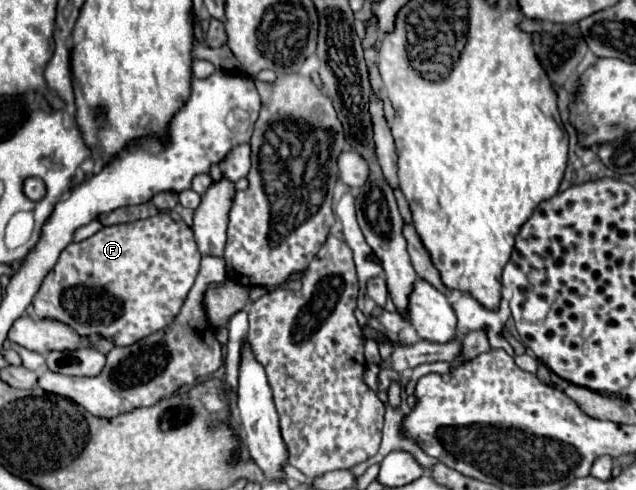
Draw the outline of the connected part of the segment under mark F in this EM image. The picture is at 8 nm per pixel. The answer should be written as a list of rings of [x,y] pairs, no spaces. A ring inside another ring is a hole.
[[[159,212],[147,220],[105,226],[87,240],[71,242],[61,252],[55,268],[45,276],[35,294],[33,308],[39,318],[63,320],[81,336],[101,334],[103,338],[113,340],[115,346],[127,346],[171,324],[195,282],[199,262],[201,252],[193,240],[193,230],[183,220],[173,220],[167,212]]]

